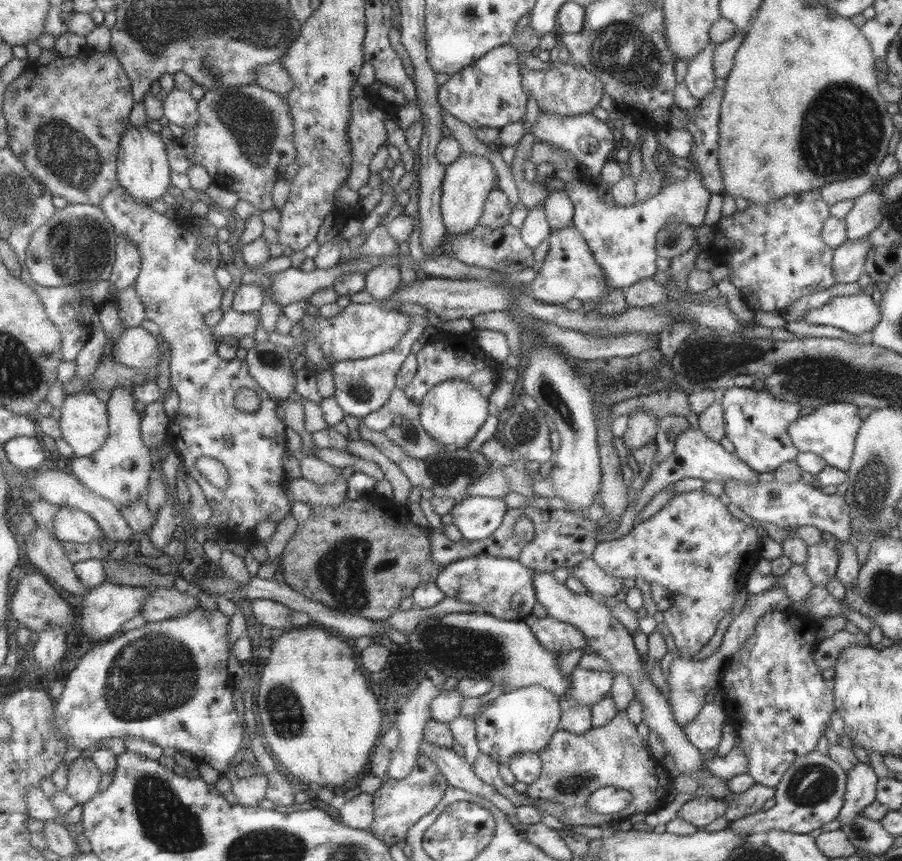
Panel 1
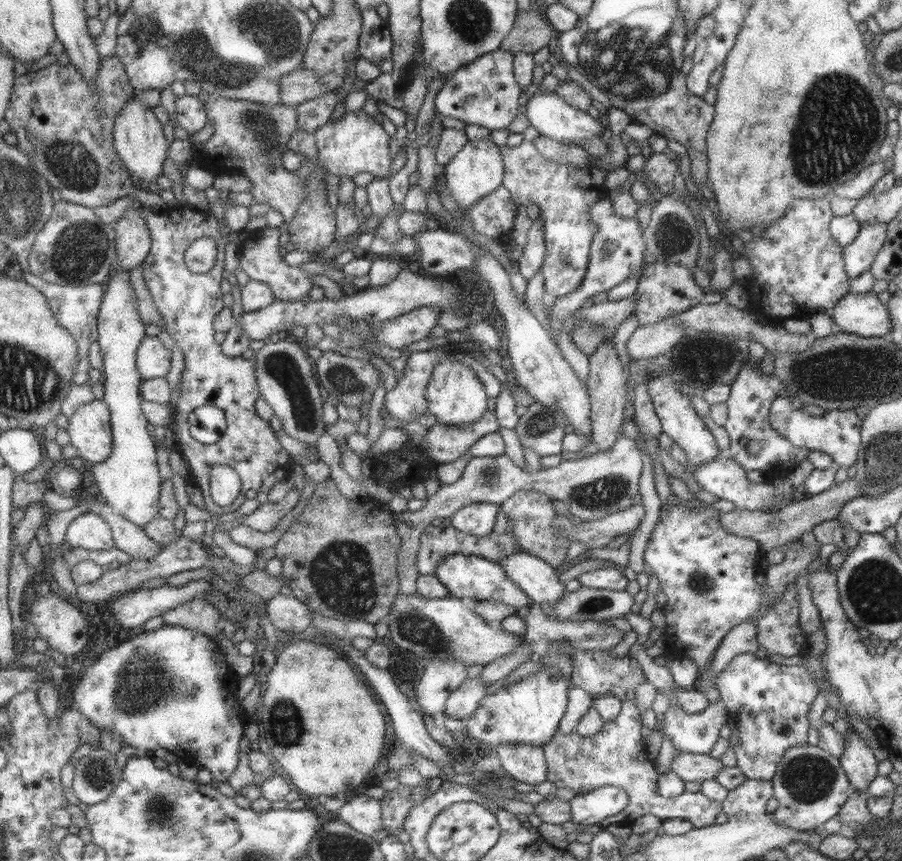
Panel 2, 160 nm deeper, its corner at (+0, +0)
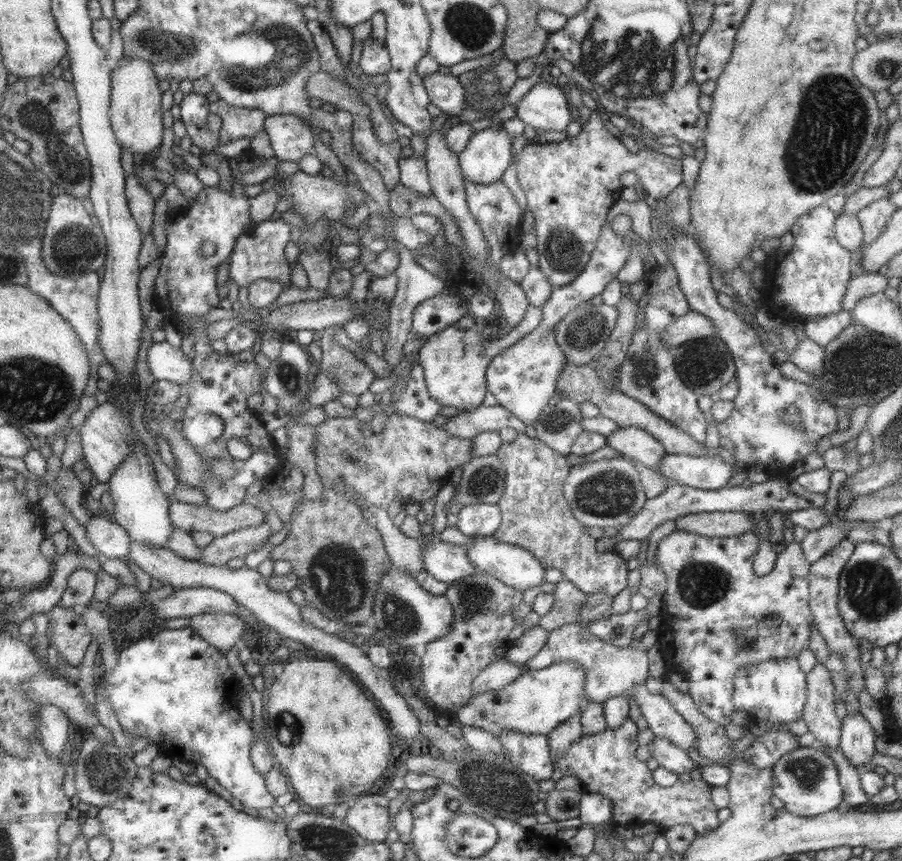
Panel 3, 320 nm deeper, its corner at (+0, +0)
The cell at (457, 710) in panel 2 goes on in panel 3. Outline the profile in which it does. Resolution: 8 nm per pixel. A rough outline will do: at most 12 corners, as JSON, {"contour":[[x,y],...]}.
{"contour":[[494,659],[473,679],[472,695],[499,690],[521,673],[519,664]]}

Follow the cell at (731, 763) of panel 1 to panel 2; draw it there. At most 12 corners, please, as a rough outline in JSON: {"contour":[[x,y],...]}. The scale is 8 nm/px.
{"contour":[[678,752],[671,761],[683,783],[713,780],[725,768],[707,754]]}

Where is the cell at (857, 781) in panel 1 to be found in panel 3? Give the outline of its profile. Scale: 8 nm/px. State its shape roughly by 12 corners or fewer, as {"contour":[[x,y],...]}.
{"contour":[[859,712],[840,724],[839,751],[859,769],[876,753],[873,728]]}

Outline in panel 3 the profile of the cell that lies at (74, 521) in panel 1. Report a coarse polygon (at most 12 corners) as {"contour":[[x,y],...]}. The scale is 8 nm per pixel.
{"contour":[[91,517],[89,540],[111,558],[130,558],[132,536],[113,518]]}

